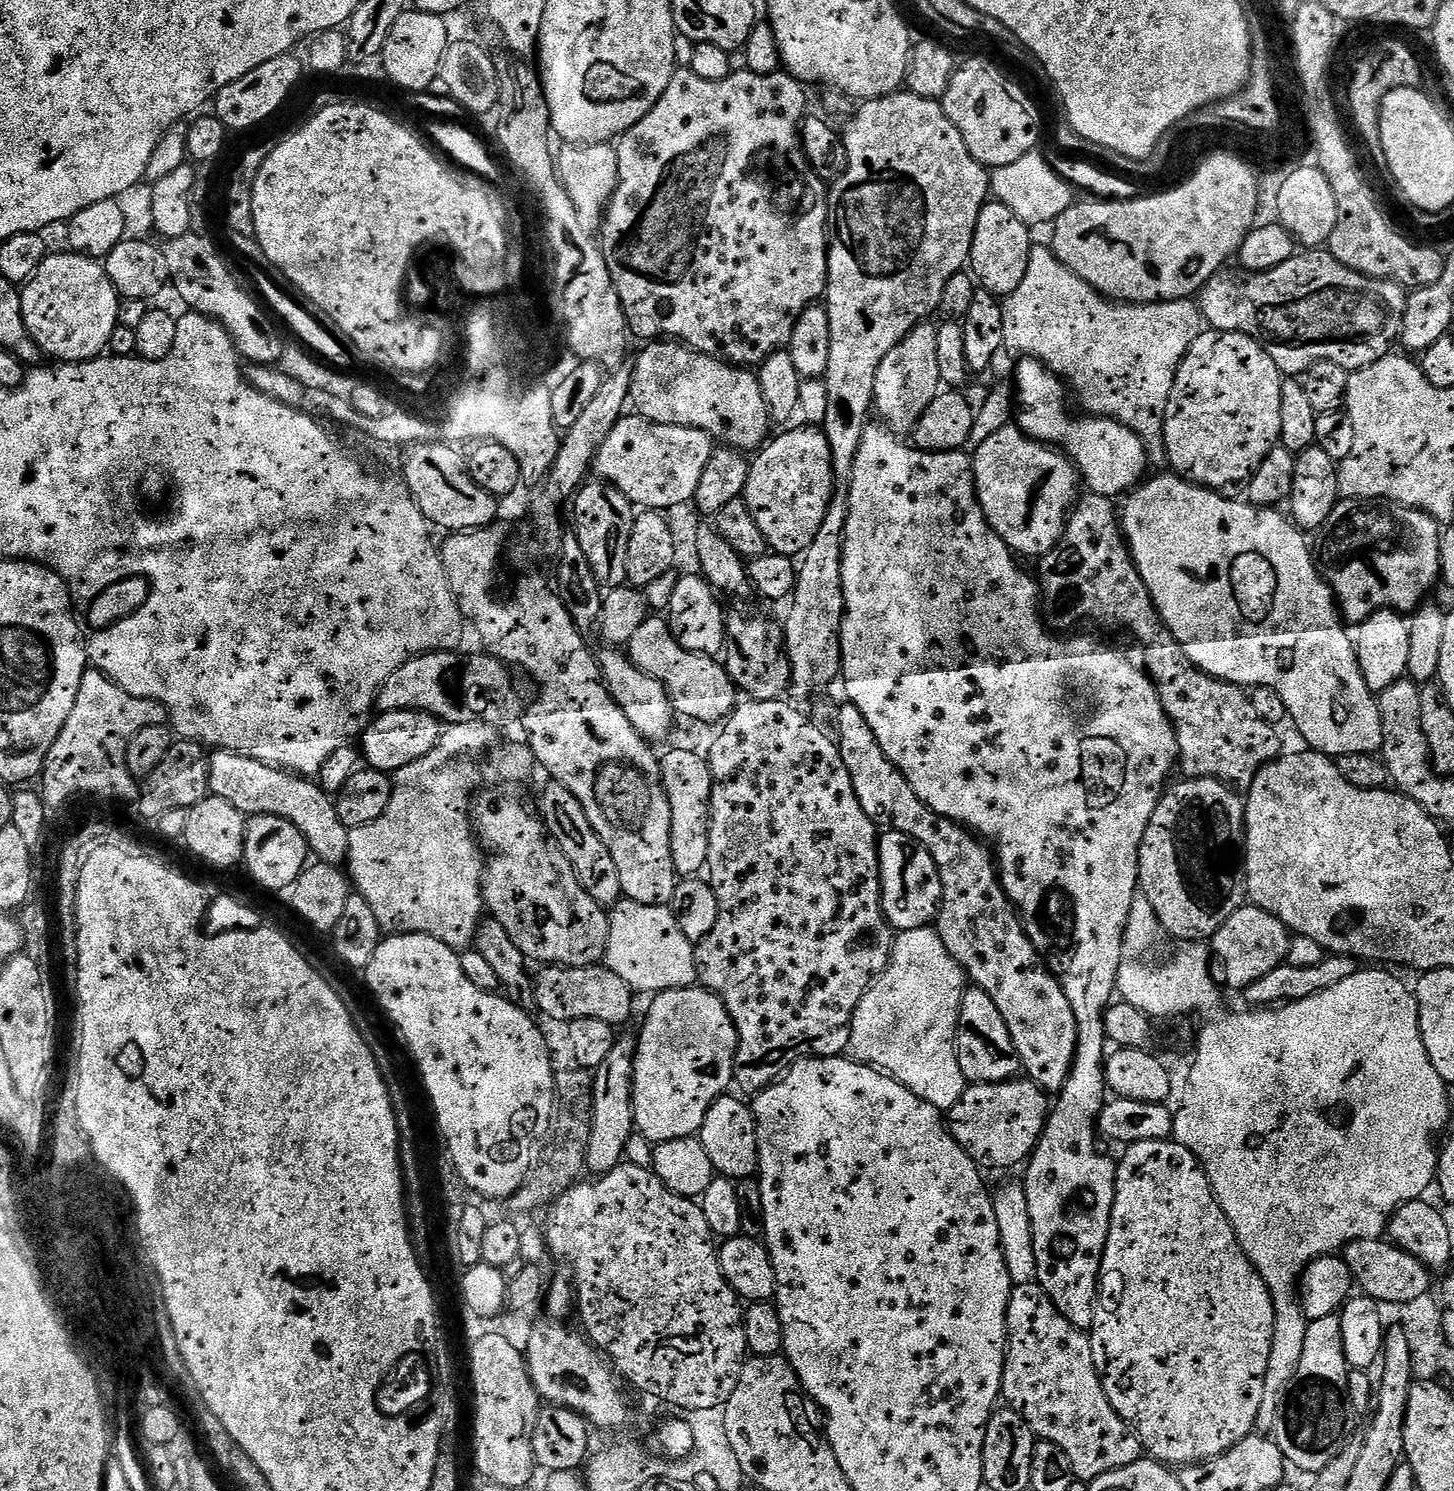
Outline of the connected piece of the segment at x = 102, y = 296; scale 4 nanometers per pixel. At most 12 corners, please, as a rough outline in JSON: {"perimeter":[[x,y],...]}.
{"perimeter":[[53,251],[20,288],[32,341],[97,359],[121,298],[105,265]]}

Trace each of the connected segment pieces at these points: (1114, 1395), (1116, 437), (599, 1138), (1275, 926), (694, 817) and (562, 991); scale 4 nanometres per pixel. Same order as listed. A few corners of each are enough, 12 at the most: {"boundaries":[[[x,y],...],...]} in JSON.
{"boundaries":[[[1129,1144],[1090,1329],[1165,1466],[1253,1435],[1272,1292],[1200,1160]],[[1088,415],[1052,446],[1094,496],[1123,497],[1145,479],[1148,452],[1116,420]],[[637,1037],[594,1070],[587,1171],[625,1159],[636,1123]],[[1238,909],[1210,941],[1212,978],[1247,990],[1285,963],[1288,927]],[[672,748],[660,762],[677,873],[708,863],[712,771]],[[544,966],[536,1008],[561,1026],[632,1016],[632,987],[607,966]]]}

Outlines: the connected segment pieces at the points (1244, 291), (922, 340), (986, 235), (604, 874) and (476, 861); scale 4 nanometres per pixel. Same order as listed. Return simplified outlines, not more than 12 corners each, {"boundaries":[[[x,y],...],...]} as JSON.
{"boundaries":[[[1327,250],[1214,273],[1205,325],[1288,378],[1397,347],[1408,292]],[[921,322],[878,366],[874,412],[911,433],[942,391],[937,325]],[[989,202],[978,214],[970,272],[1007,298],[1026,278],[1029,225]],[[548,782],[538,815],[601,908],[624,896],[582,802]],[[447,725],[349,829],[381,933],[457,950],[486,916],[471,811],[498,729]]]}

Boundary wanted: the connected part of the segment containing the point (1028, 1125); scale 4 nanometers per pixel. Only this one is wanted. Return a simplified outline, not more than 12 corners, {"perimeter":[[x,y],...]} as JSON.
{"perimeter":[[1033,1080],[968,1084],[947,1109],[981,1169],[1023,1165],[1049,1097]]}

